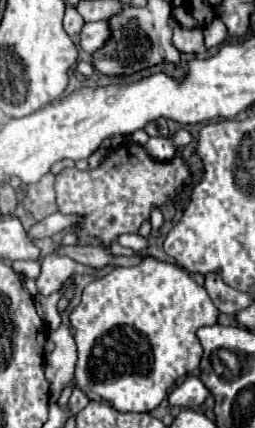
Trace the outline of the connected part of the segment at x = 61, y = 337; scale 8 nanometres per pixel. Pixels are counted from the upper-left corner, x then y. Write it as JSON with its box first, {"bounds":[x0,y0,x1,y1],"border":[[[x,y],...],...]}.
{"bounds":[46,326,76,402],"border":[[[60,326],[56,332],[50,334],[52,342],[56,344],[54,352],[46,356],[46,380],[50,382],[50,400],[56,402],[66,386],[74,382],[74,368],[76,368],[76,344],[68,330],[68,326]]]}

